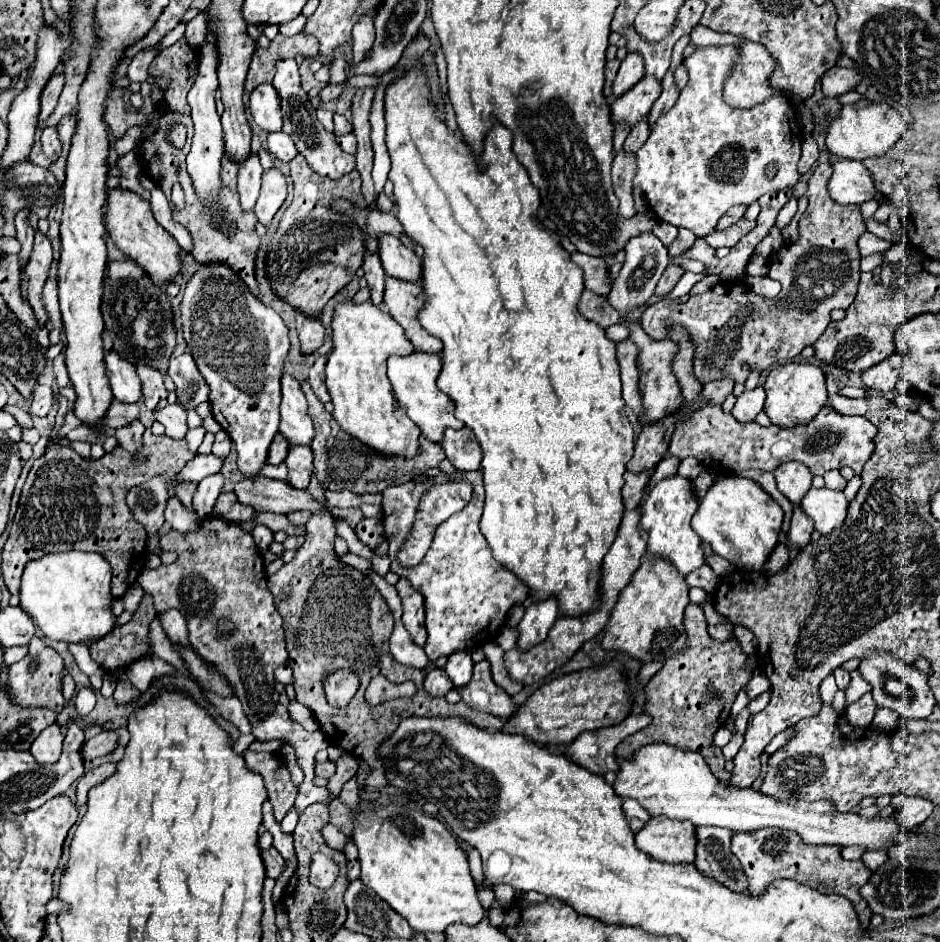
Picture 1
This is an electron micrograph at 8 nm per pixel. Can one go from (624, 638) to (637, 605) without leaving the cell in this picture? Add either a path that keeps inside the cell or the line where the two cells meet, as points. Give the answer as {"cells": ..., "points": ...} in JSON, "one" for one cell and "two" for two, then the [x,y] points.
{"cells":"one","points":[[624,634]]}

